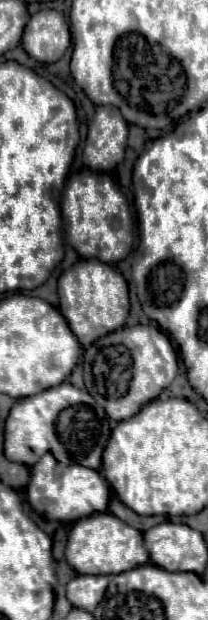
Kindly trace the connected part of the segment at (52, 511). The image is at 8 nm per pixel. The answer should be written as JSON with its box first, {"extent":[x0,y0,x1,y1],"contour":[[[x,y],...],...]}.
{"extent":[27,453,109,521],"contour":[[[47,453],[31,469],[31,481],[27,485],[27,501],[45,519],[75,521],[81,517],[89,517],[91,513],[97,511],[107,511],[109,485],[95,469],[87,469],[83,465],[59,465],[59,461],[55,461],[55,457]]]}

